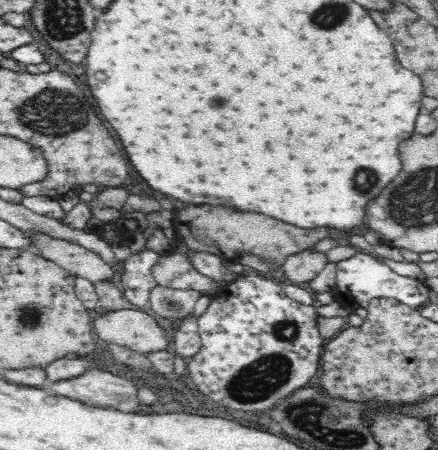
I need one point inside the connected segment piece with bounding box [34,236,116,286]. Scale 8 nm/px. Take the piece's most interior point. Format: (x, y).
(72, 258)

